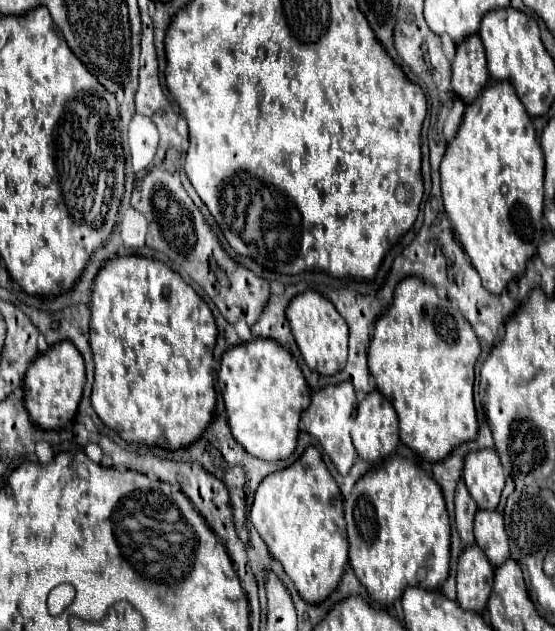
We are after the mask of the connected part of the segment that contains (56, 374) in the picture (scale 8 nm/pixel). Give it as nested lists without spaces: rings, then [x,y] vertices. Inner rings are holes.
[[[59,341],[51,345],[45,353],[35,357],[35,363],[31,363],[31,367],[23,377],[23,391],[25,391],[23,399],[31,421],[41,429],[63,429],[65,425],[69,425],[77,415],[83,385],[85,385],[85,363],[77,347],[71,341]]]

